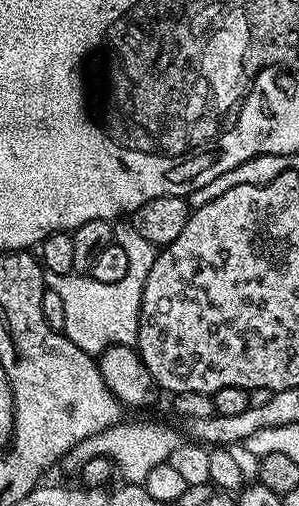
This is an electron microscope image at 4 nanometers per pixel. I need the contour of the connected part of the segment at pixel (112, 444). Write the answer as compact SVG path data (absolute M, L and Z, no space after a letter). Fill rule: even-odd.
M120 421L119 424L95 433L91 437L75 445L74 448L63 456L59 463L60 469L67 473L78 473L82 465L97 456L105 456L110 459L124 477L123 480L128 485L142 485L145 478L149 476L151 468L157 464L166 462L172 455L175 447L179 446L181 434L165 425L157 422L127 422Z

